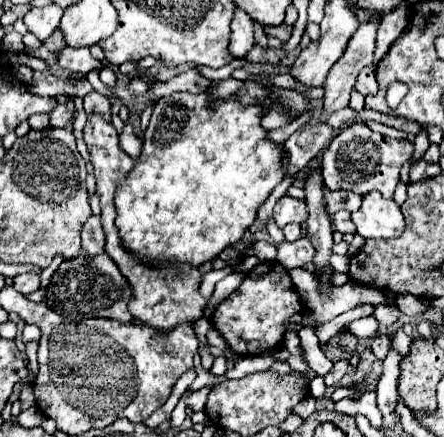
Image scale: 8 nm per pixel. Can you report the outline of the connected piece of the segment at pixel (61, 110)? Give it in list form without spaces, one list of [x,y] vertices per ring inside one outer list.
[[[69,99],[67,103],[57,103],[57,107],[49,113],[51,117],[51,127],[65,127],[75,113],[75,103],[73,99]]]

